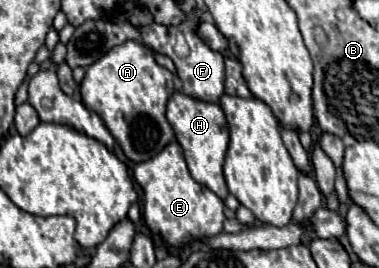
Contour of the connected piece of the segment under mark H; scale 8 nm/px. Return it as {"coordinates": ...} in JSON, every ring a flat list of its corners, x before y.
{"coordinates":[[175,91,167,103,167,119,177,135,177,141,183,147,185,161,189,165,193,179,197,183,209,187,221,199,225,199,229,195,229,191,227,191,227,183,223,177,223,163,225,163,227,145,229,145,229,125,227,125,221,105,207,103,207,101,189,97,181,91]]}

